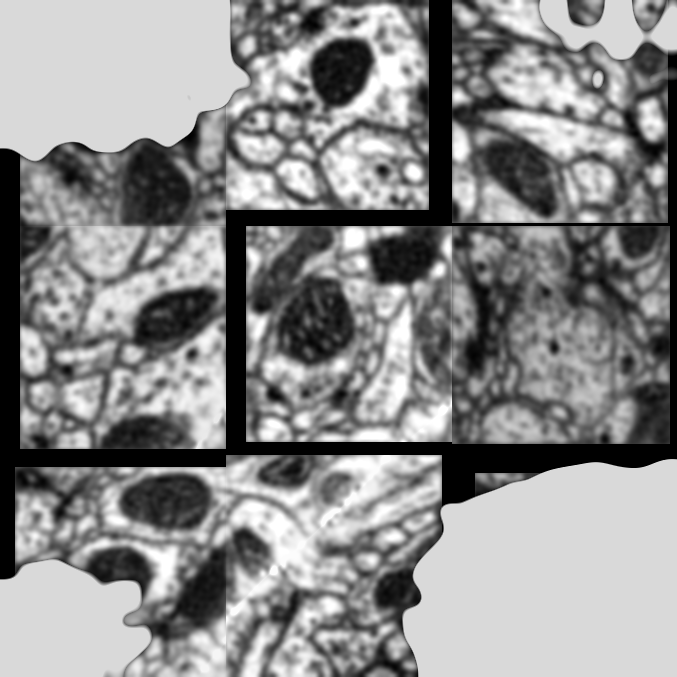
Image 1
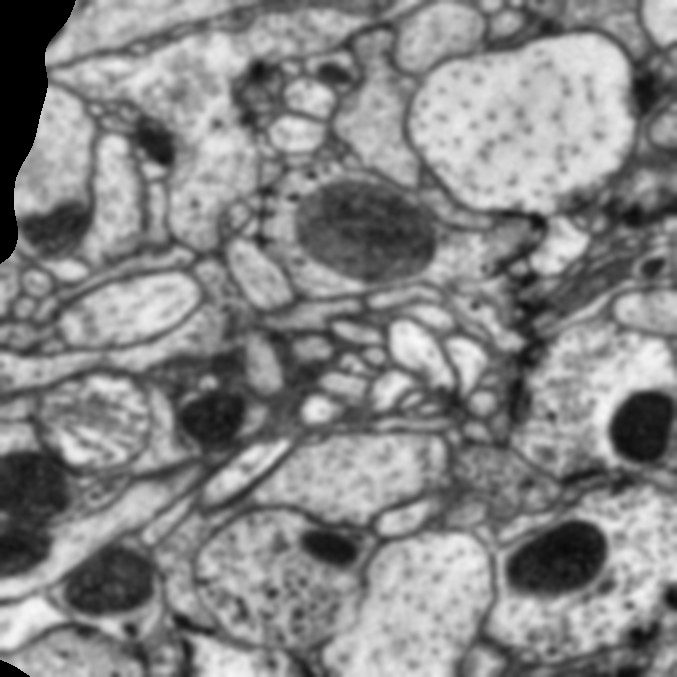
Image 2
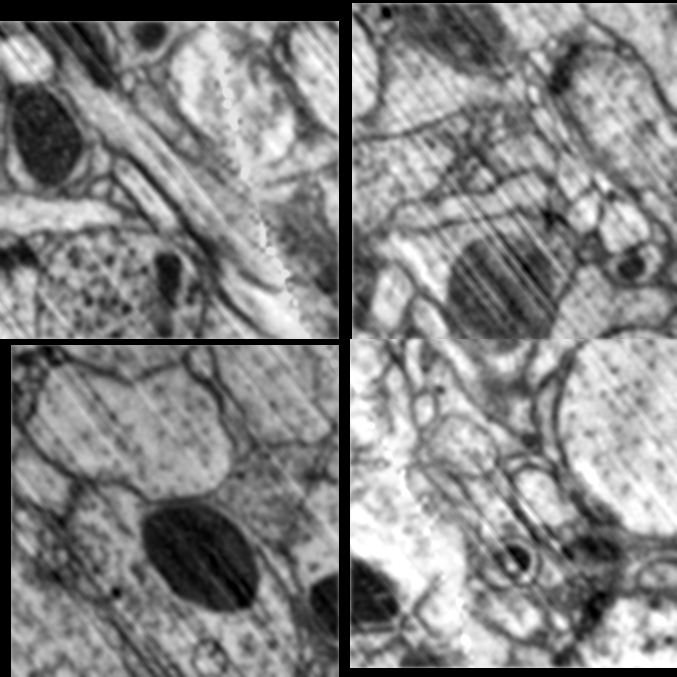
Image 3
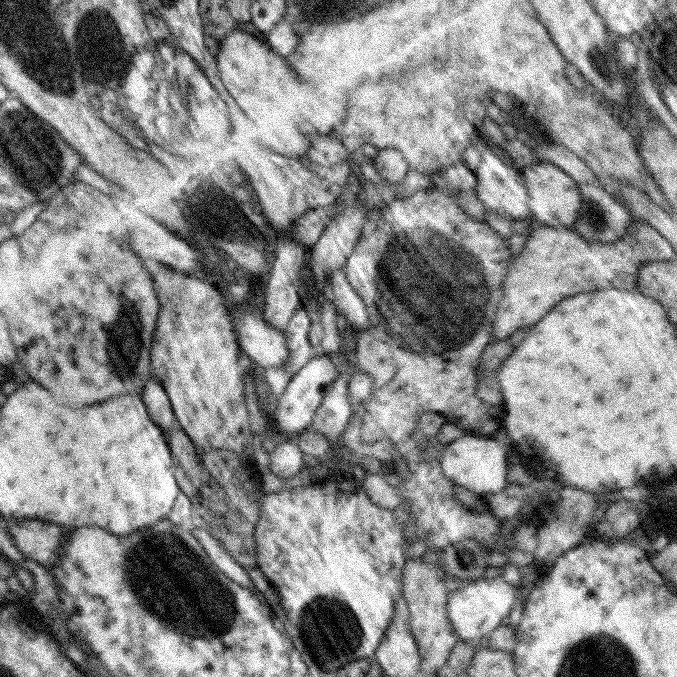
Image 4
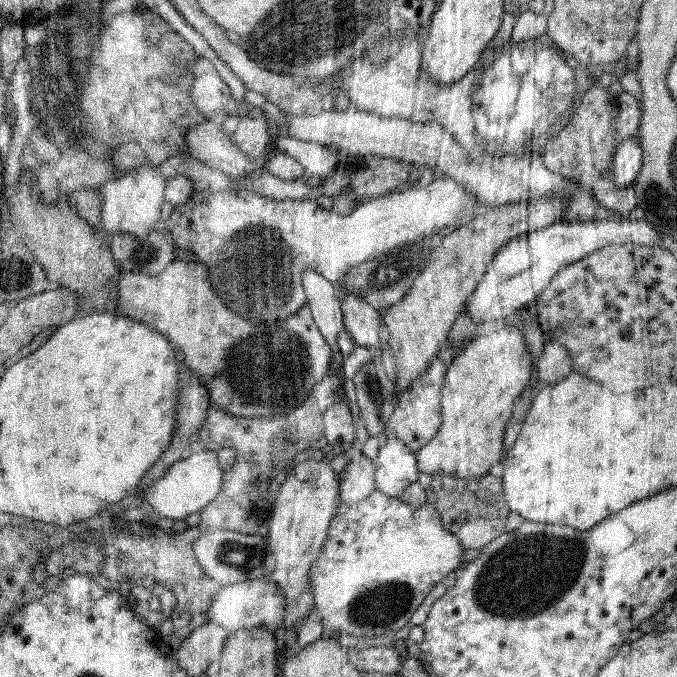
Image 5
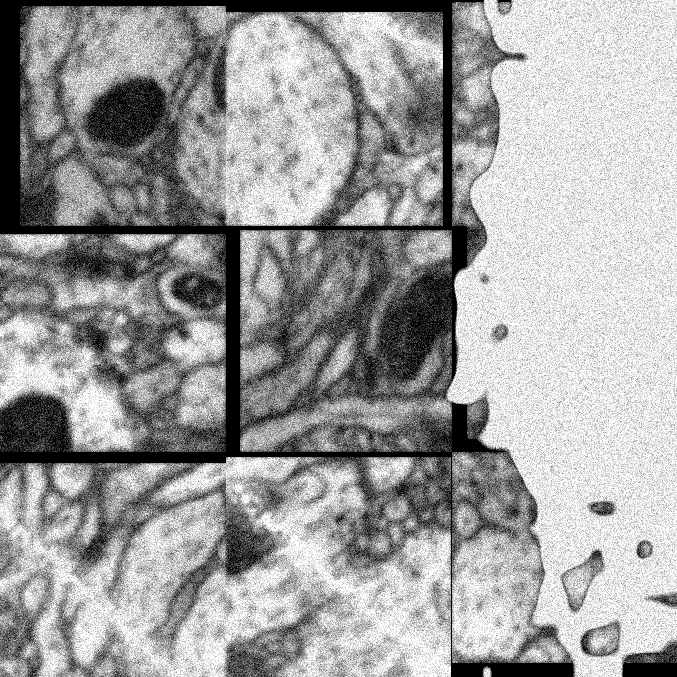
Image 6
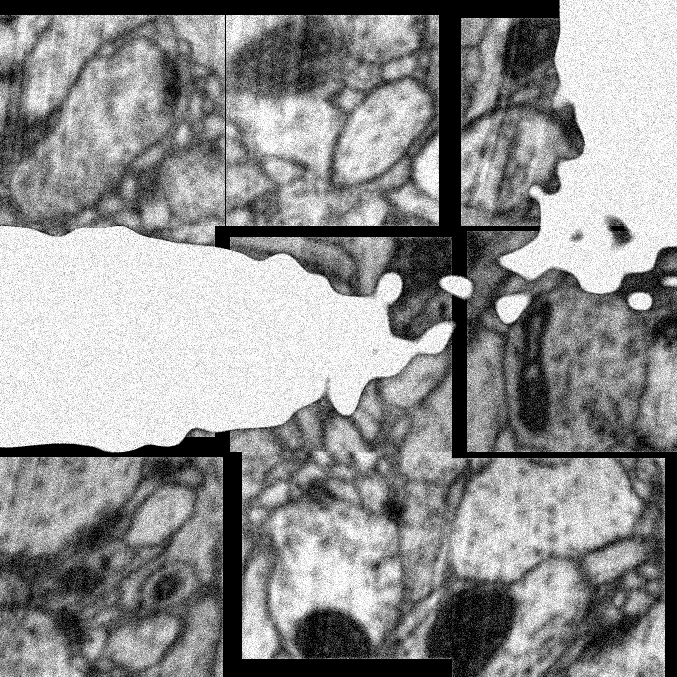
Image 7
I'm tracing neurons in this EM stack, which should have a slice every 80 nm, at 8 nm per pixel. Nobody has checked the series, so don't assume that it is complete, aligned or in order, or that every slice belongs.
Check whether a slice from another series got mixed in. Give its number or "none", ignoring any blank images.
1

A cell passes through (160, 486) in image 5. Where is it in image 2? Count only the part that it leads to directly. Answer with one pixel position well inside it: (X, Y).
(564, 243)

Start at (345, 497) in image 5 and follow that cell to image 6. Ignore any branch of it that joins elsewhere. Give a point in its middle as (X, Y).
(55, 660)

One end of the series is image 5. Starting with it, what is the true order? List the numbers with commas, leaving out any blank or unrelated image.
5, 6, 3, 7, 4, 2

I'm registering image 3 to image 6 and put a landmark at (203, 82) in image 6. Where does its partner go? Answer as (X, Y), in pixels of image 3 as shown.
(262, 580)

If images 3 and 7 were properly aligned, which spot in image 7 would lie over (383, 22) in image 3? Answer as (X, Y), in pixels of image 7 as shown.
(354, 82)

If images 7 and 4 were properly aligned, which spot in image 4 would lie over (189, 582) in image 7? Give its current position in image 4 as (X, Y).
(434, 556)

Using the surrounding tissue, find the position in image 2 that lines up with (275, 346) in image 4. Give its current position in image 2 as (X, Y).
(372, 394)

